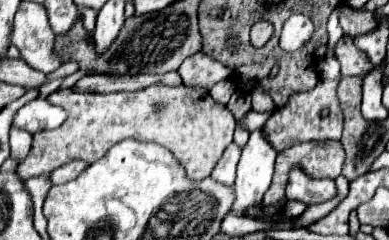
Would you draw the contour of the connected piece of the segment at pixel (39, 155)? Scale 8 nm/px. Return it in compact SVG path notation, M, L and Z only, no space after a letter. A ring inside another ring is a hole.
M224 79L212 87L210 94L202 88L190 88L190 86L170 88L158 84L141 91L50 94L46 100L50 104L62 106L68 112L68 118L62 126L54 130L42 130L34 134L32 150L28 158L18 164L16 172L22 180L28 180L34 176L50 174L52 170L70 164L74 160L84 160L92 164L94 160L102 158L106 150L114 146L114 142L120 142L124 138L134 138L168 148L174 154L174 158L182 162L186 176L190 180L208 178L218 158L232 142L236 120L226 105L235 91L236 87L232 80ZM212 98L219 104L216 104Z

